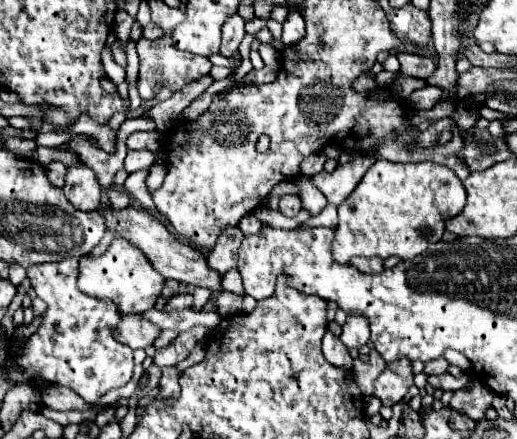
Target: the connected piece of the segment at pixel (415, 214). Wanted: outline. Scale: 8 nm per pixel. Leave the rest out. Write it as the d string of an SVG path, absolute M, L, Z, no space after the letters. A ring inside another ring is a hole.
M377 160L367 174L361 178L357 188L351 192L351 196L339 206L339 224L335 228L335 240L333 240L333 254L335 260L341 264L347 264L353 256L399 256L401 260L413 260L417 254L425 252L431 242L439 242L445 232L445 220L457 216L465 206L465 188L457 174L435 162L389 162L389 160ZM417 190L435 190L435 200L429 192L417 192Z

